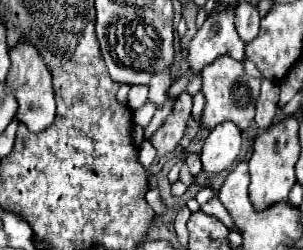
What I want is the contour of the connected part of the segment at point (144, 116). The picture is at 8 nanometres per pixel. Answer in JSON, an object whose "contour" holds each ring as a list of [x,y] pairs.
{"contour":[[[149,101],[141,107],[141,109],[135,109],[133,111],[133,119],[135,119],[135,125],[141,125],[141,127],[147,127],[149,121],[153,117],[153,105],[149,105]]]}

